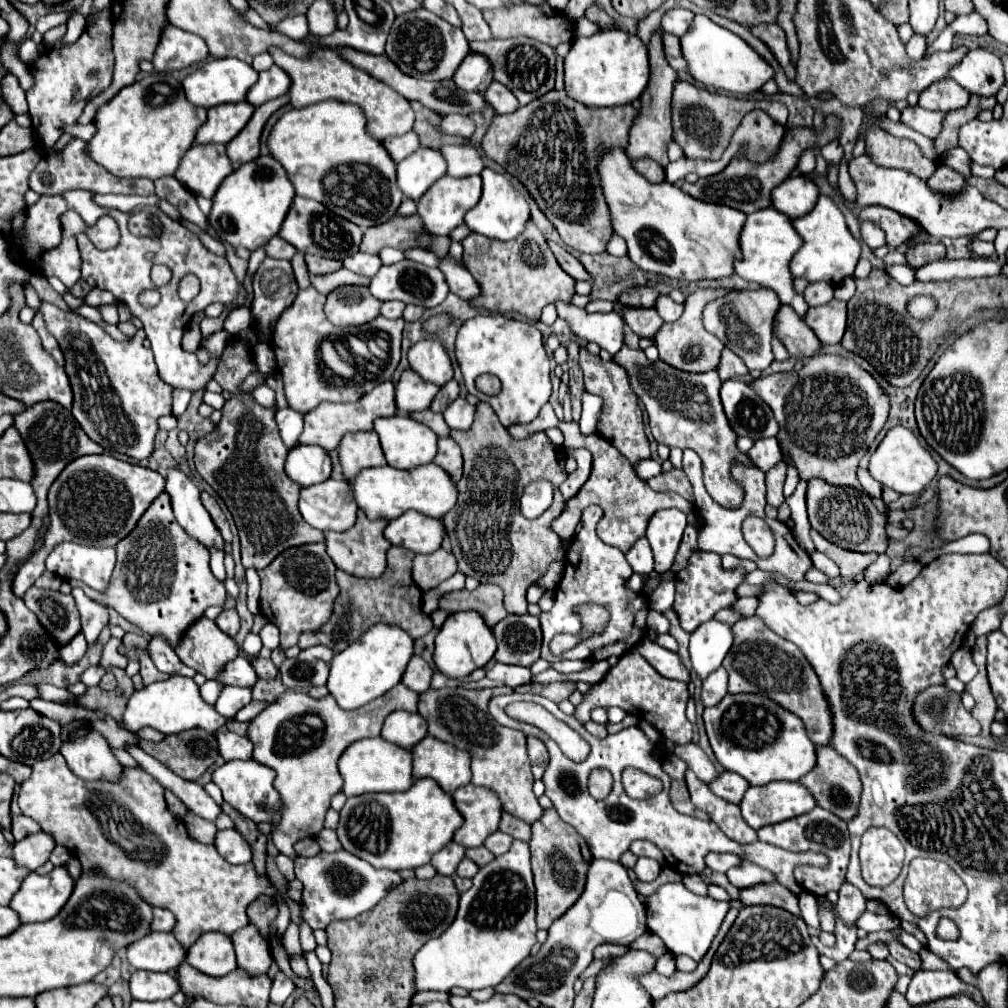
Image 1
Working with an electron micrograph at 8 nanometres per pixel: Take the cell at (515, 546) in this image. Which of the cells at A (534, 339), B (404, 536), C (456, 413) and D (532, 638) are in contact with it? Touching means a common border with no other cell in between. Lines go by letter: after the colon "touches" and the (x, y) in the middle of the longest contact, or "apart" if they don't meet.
A: touches (495, 414)
B: touches (444, 526)
C: touches (471, 424)
D: touches (518, 615)

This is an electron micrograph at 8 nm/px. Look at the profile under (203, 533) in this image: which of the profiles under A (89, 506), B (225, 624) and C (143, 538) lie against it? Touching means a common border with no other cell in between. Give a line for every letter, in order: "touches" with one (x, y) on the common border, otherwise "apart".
A: touches (164, 485)
B: apart
C: touches (181, 525)

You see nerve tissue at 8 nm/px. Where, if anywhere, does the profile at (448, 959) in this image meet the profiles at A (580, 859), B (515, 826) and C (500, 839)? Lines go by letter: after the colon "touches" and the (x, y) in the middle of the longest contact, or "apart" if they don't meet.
A: touches (534, 886)
B: touches (521, 840)
C: touches (507, 850)

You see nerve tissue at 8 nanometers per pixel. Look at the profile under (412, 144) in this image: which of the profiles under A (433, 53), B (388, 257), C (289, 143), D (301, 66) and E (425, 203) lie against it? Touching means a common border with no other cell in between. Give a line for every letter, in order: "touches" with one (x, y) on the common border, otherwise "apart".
A: apart
B: apart
C: touches (388, 152)
D: touches (397, 135)
E: apart

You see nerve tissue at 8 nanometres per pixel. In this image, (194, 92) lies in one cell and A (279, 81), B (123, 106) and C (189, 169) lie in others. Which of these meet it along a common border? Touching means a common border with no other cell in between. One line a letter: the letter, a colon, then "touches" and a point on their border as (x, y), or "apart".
A: touches (251, 86)
B: touches (188, 99)
C: apart

